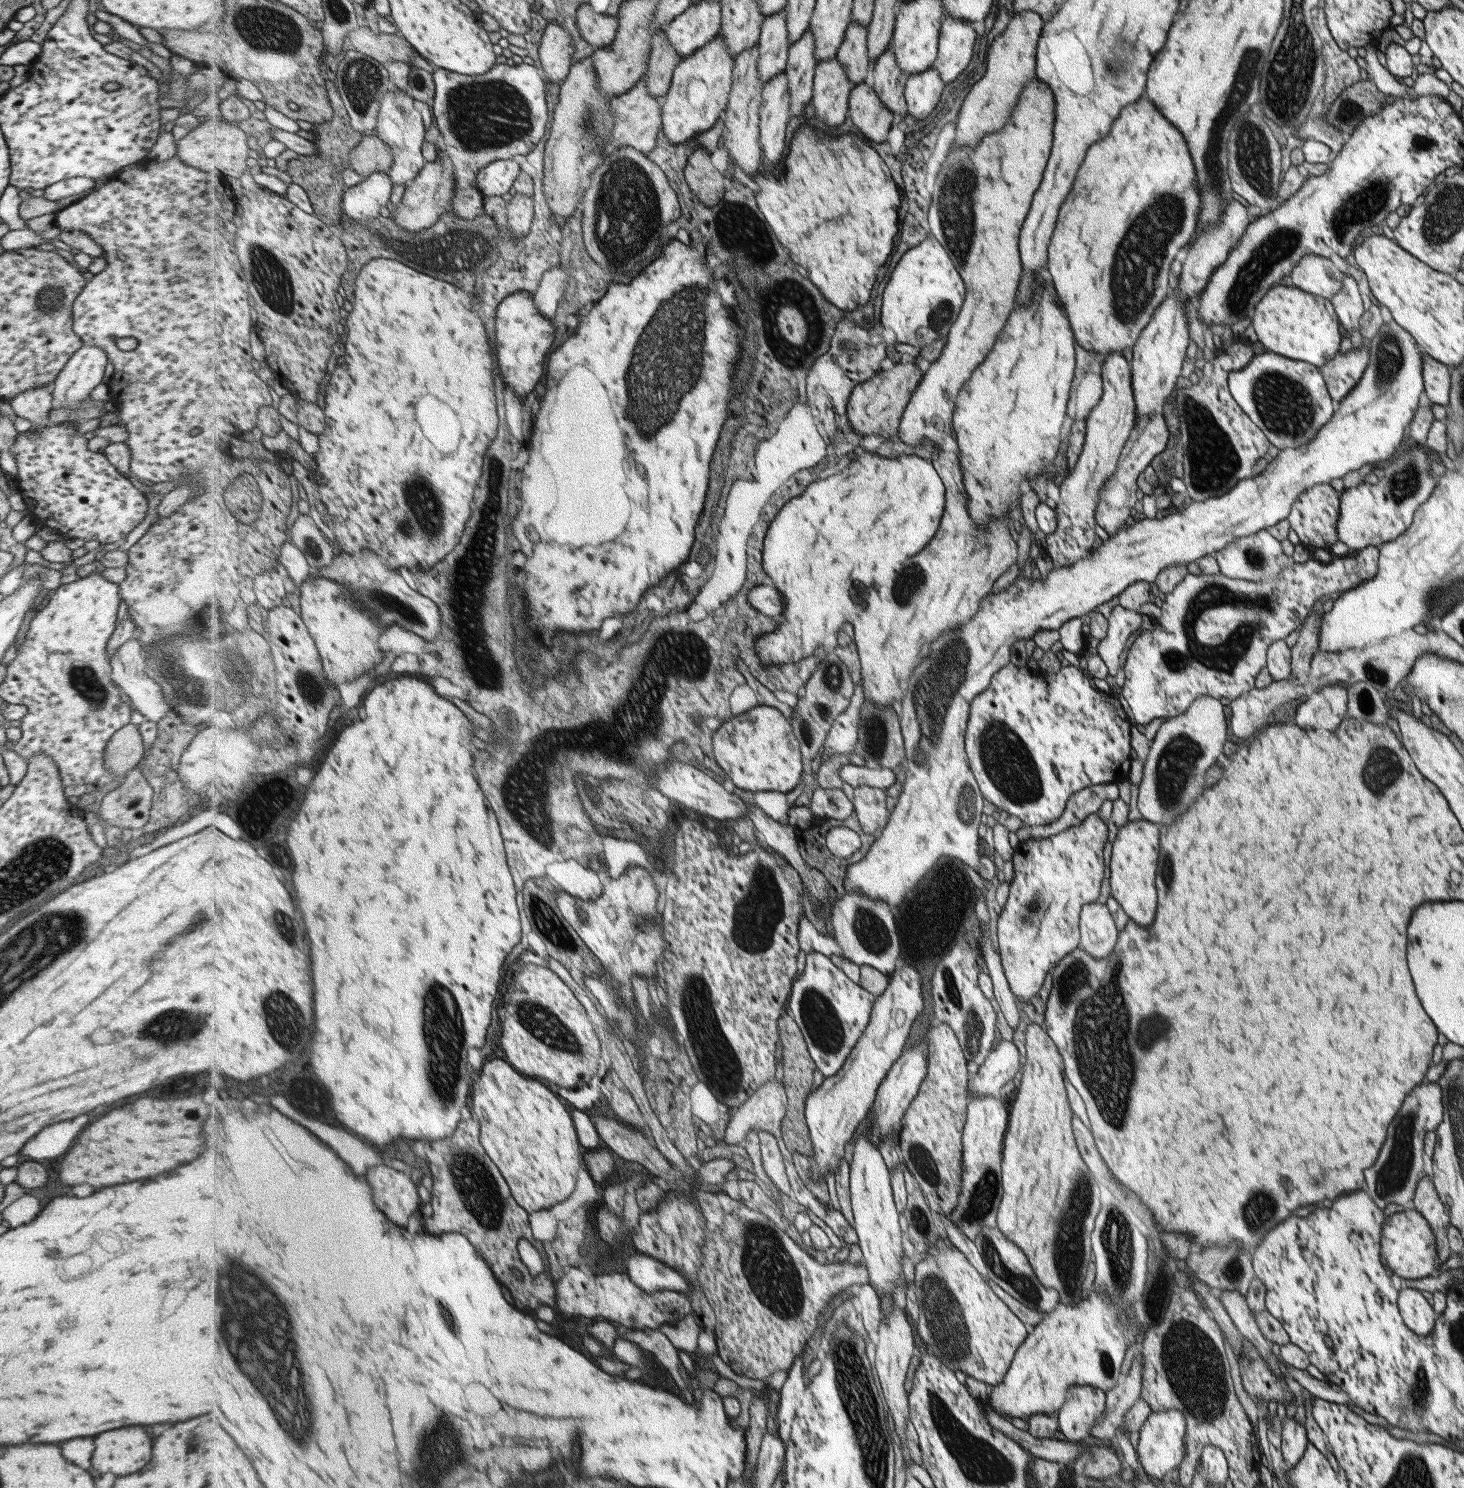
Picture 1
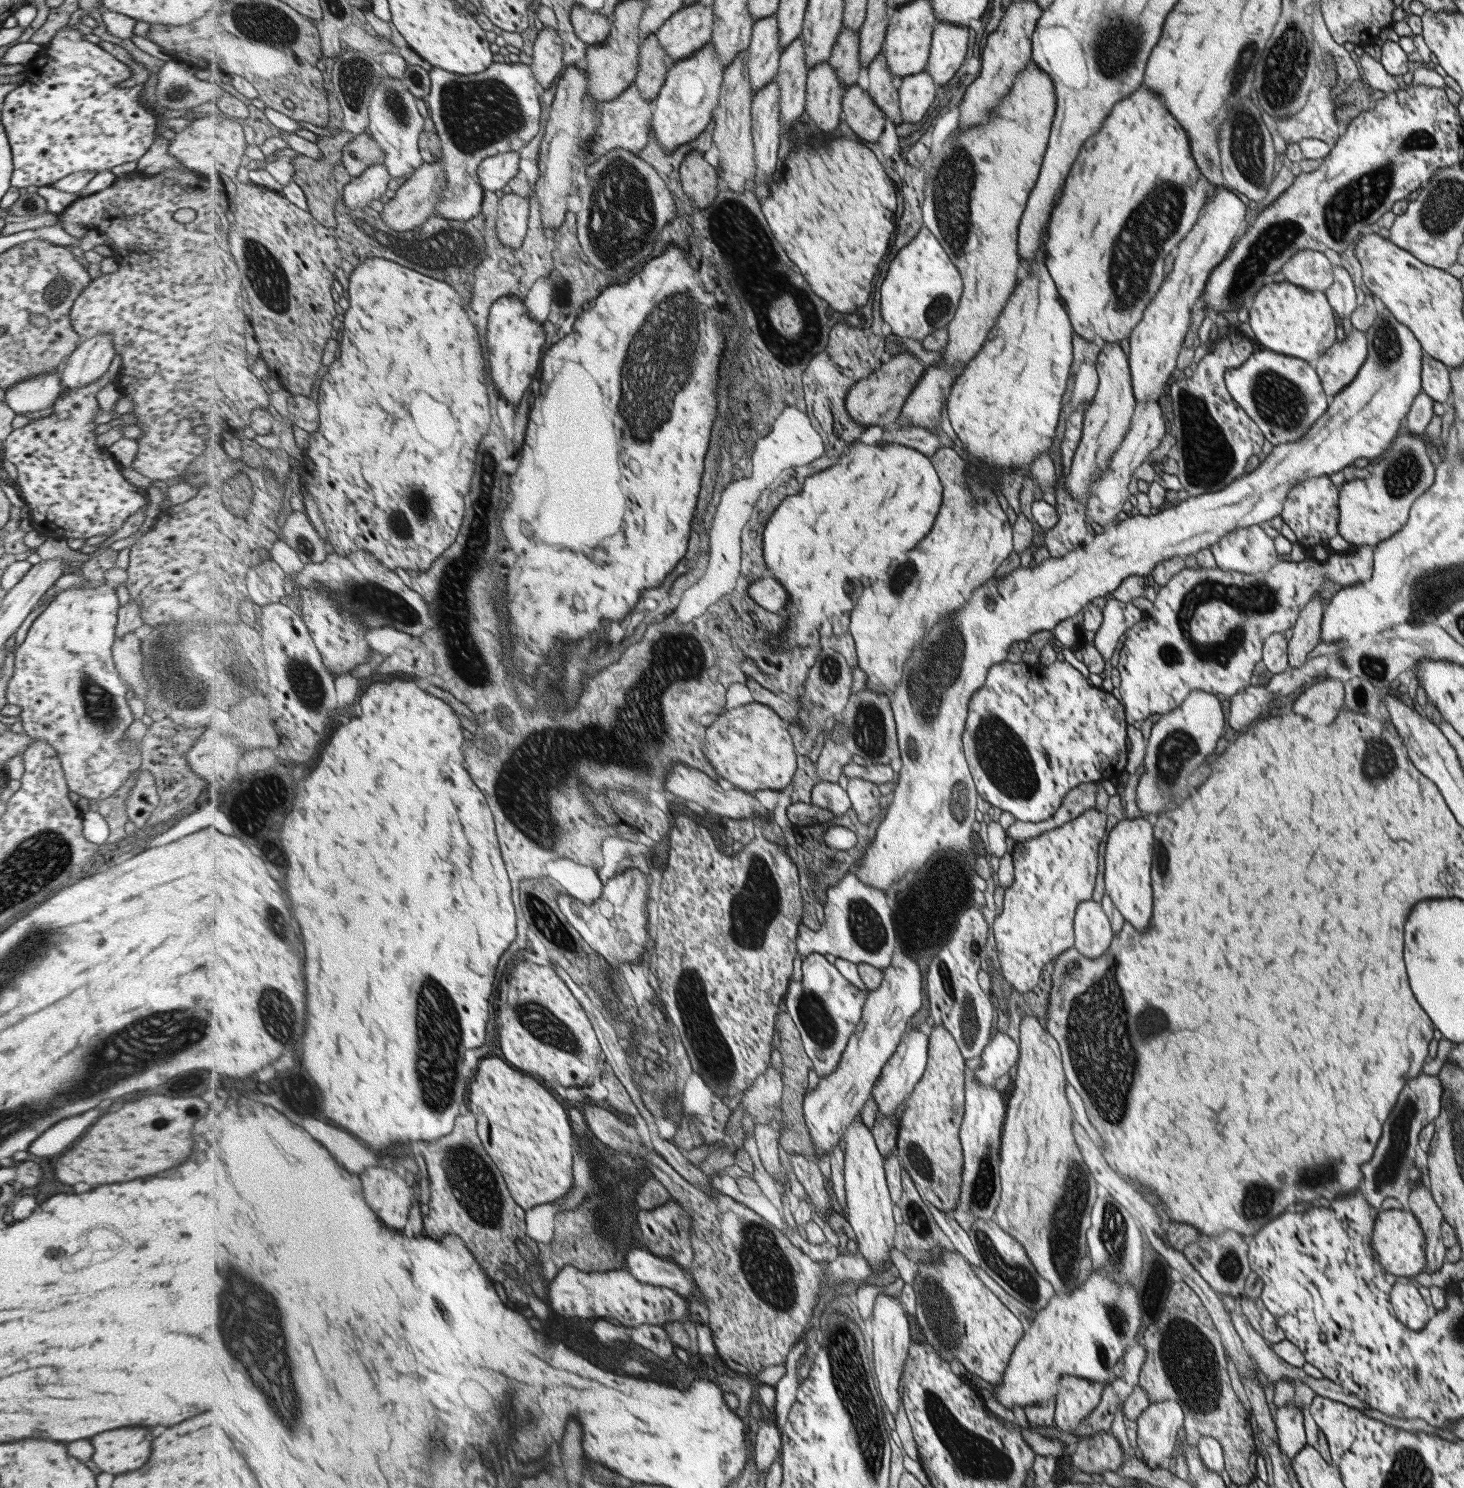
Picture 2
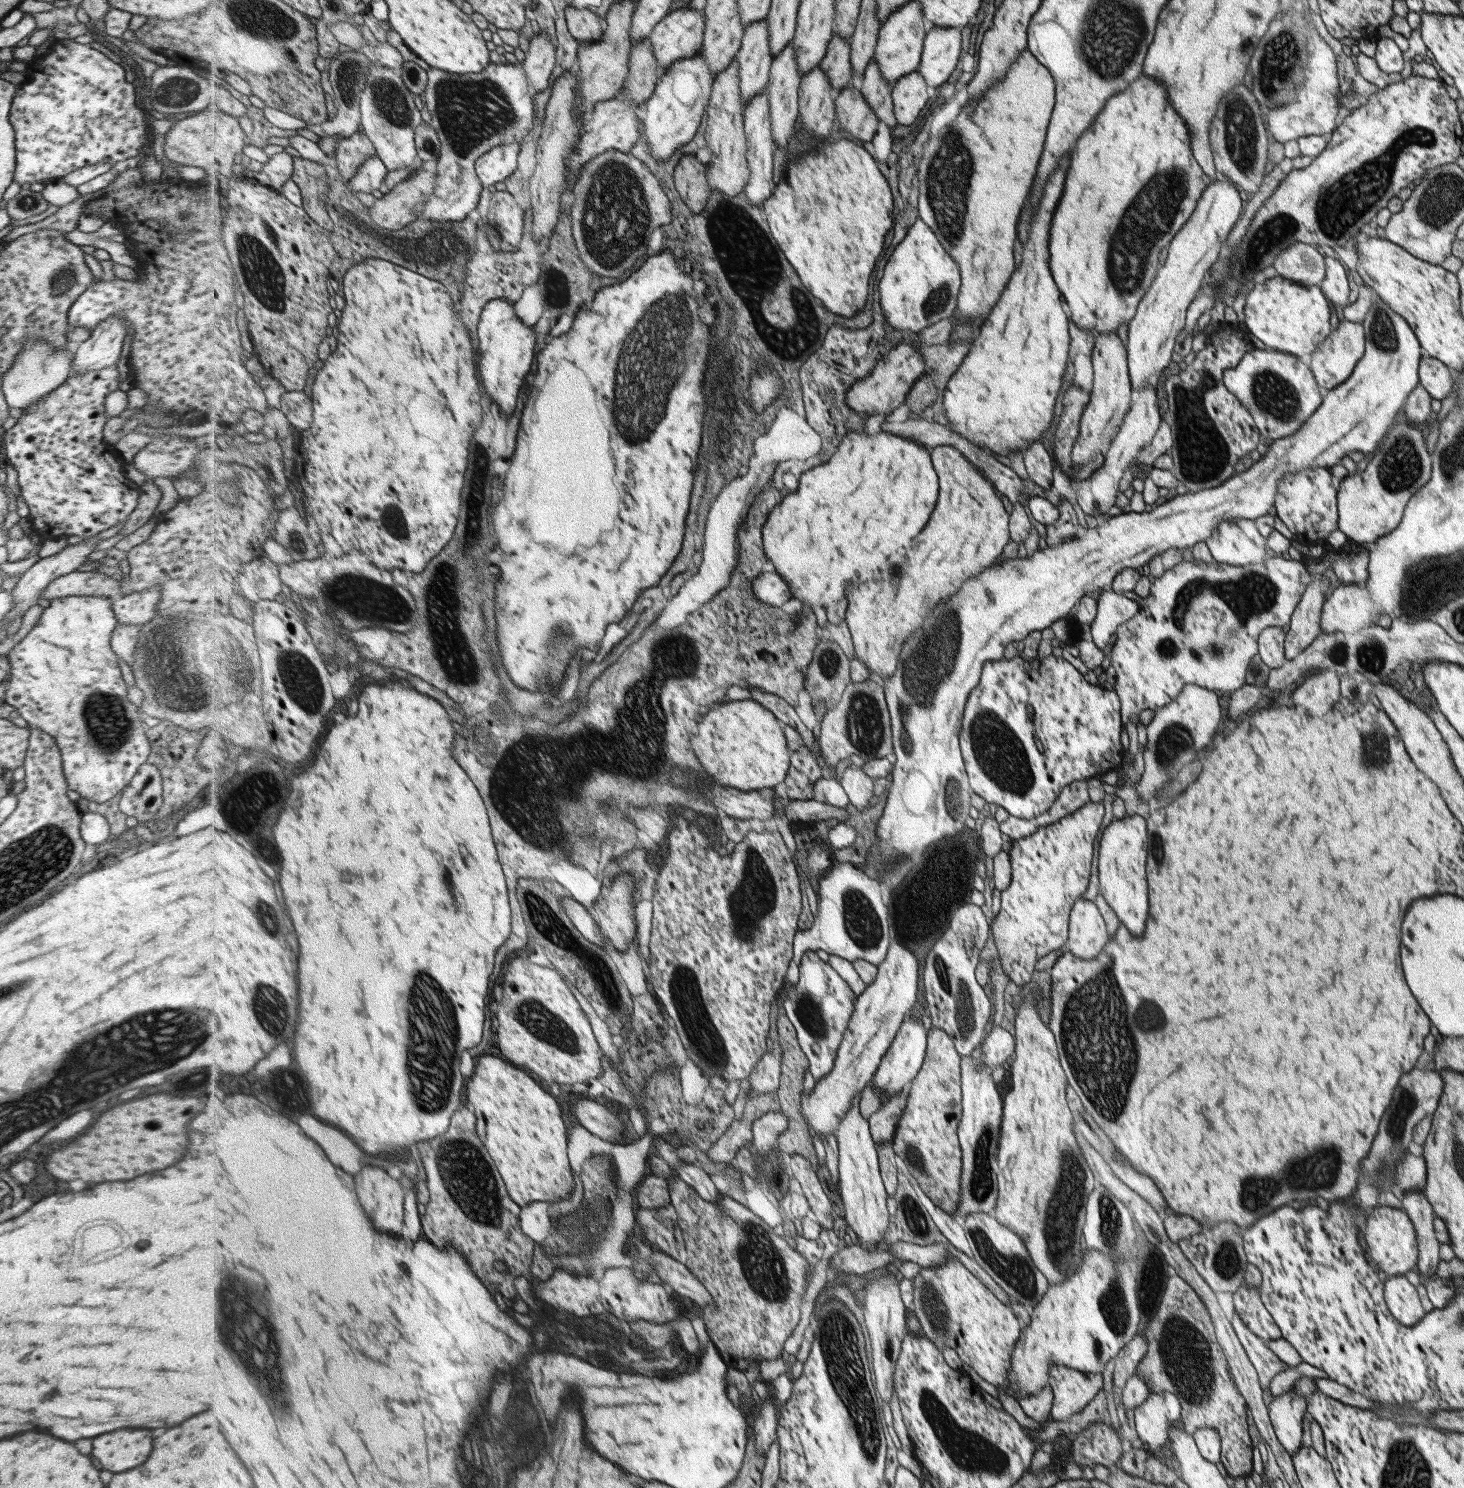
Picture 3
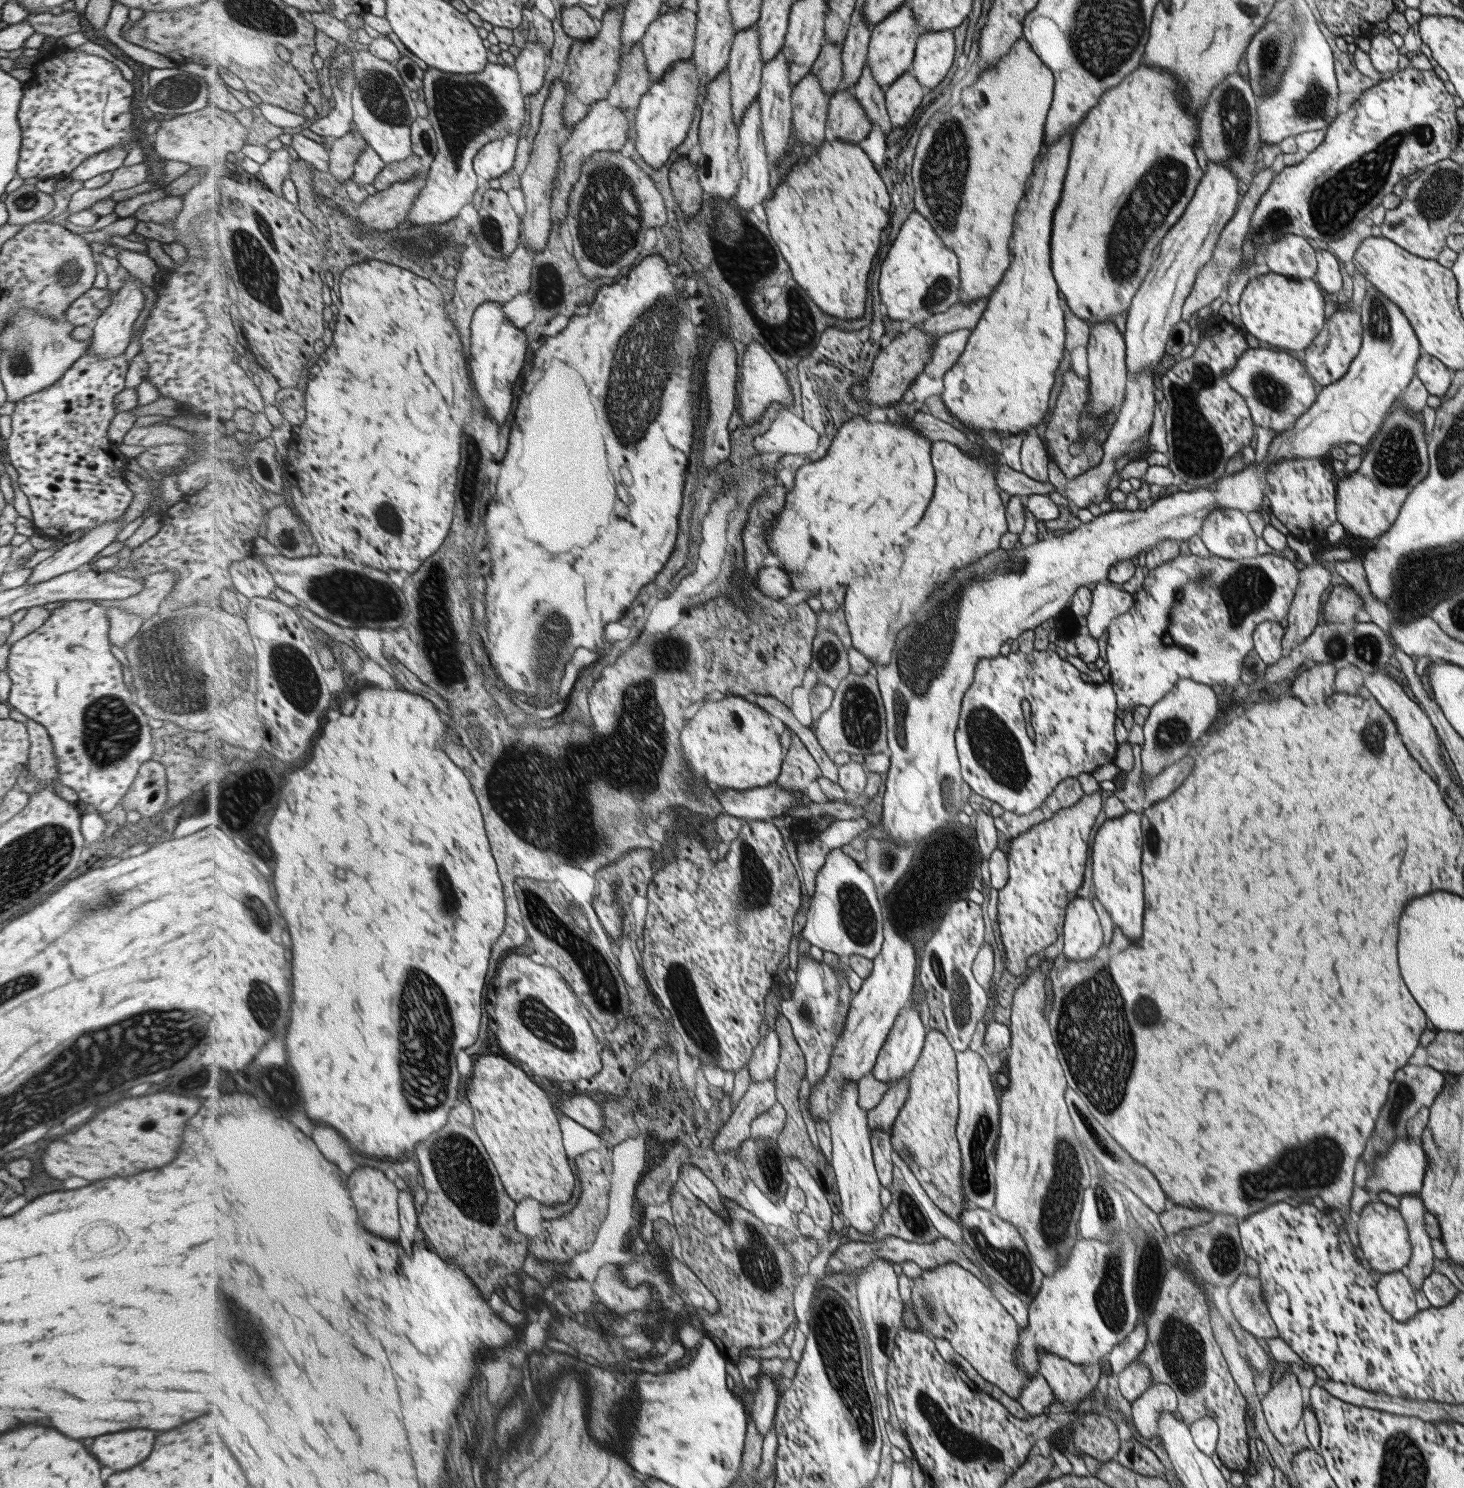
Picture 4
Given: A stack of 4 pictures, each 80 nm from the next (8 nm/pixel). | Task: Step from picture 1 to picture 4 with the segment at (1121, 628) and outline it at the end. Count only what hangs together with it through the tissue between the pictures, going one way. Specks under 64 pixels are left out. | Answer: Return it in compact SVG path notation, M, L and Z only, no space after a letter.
M1097 582L1091 593L1091 604L1086 614L1086 628L1097 639L1103 636L1114 616L1127 612L1133 606L1133 597L1117 585Z

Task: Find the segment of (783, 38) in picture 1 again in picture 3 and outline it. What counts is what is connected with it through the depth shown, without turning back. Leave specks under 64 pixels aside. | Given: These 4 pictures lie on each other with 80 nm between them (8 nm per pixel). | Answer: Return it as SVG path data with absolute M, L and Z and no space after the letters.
M757 21L746 27L742 49L736 58L740 64L741 94L744 105L763 93L772 78L775 59L770 43L769 21Z

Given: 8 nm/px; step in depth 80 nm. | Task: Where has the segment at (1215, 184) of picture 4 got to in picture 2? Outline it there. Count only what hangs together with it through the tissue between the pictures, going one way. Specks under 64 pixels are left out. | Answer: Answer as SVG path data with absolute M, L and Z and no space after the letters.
M1227 188L1215 189L1205 202L1192 230L1176 246L1173 266L1165 276L1165 282L1161 283L1161 290L1149 302L1144 316L1128 337L1129 370L1132 371L1133 394L1137 402L1149 402L1149 398L1156 402L1155 398L1163 392L1175 370L1175 360L1189 326L1191 306L1201 299L1212 270L1224 261L1234 244L1247 204L1237 200L1239 196L1233 196L1233 193Z

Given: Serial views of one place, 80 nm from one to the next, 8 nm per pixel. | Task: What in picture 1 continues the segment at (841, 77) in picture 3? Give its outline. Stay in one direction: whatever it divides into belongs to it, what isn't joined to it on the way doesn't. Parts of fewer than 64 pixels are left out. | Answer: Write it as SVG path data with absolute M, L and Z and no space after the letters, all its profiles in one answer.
M853 22L846 32L844 44L838 51L838 61L848 72L851 82L863 83L871 68L869 54L869 27Z

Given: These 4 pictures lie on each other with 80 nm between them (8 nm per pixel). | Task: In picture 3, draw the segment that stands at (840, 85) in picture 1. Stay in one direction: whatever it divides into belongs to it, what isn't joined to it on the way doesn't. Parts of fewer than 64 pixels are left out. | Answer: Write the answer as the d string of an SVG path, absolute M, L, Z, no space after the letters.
M821 67L803 76L800 86L800 118L803 128L816 137L829 136L838 115L836 100L842 91L831 84L829 75Z

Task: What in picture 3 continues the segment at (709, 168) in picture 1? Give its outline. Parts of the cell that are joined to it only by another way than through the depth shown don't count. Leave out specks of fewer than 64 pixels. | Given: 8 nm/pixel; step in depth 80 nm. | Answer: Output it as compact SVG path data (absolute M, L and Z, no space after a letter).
M694 154L685 155L677 165L675 186L693 214L699 214L707 207L714 191L709 186L708 171L709 166L697 160Z

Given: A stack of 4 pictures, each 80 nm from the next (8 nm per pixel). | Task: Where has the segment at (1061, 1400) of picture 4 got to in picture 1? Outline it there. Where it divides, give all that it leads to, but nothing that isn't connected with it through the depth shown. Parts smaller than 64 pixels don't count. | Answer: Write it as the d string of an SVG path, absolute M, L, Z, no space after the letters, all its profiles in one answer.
M1086 1384L1068 1386L1065 1400L1057 1412L1058 1431L1067 1441L1077 1443L1090 1435L1089 1429L1105 1408L1104 1392Z

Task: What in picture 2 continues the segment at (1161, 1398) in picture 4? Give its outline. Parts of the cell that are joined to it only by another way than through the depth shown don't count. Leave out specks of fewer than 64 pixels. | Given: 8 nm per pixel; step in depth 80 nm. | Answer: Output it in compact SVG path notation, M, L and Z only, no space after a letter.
M1174 1400L1151 1402L1148 1407L1135 1419L1137 1423L1136 1444L1141 1452L1141 1460L1150 1468L1171 1465L1177 1459L1173 1452L1177 1448L1177 1432L1182 1427L1183 1413L1181 1406Z

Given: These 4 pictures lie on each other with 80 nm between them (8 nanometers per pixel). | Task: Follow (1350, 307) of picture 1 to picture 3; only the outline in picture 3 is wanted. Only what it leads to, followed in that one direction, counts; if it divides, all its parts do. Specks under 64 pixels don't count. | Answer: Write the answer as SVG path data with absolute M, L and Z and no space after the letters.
M1323 255L1326 277L1320 282L1318 287L1324 291L1324 297L1335 306L1345 307L1348 304L1349 286L1345 272L1338 262L1338 258L1328 258Z

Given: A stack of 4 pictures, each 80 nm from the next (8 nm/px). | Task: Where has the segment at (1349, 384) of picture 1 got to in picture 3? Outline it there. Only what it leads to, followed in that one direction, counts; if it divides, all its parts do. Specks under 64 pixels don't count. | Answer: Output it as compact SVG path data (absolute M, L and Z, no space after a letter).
M1343 318L1343 321L1338 322L1335 330L1329 331L1324 342L1310 354L1310 370L1323 390L1331 390L1336 388L1338 384L1345 382L1345 379L1353 372L1353 367L1361 358L1365 348L1364 344L1365 337L1361 323L1345 321L1345 318Z

